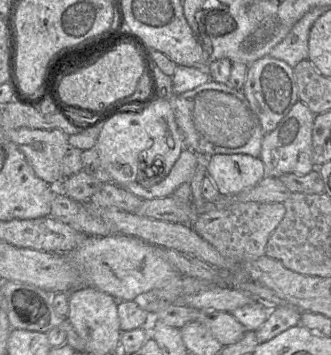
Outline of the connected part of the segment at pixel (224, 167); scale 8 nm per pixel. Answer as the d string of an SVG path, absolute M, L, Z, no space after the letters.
M215 154L208 159L207 173L221 195L235 195L256 185L266 175L260 157L250 154Z

